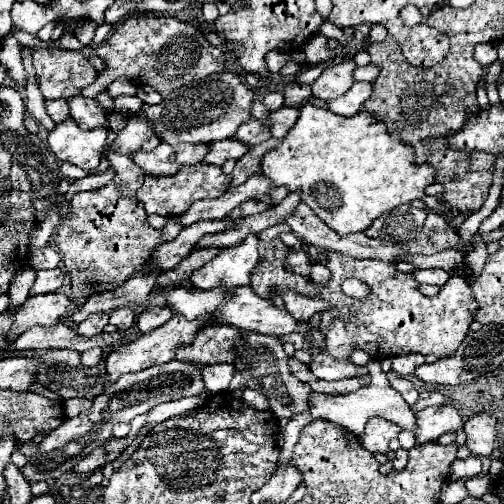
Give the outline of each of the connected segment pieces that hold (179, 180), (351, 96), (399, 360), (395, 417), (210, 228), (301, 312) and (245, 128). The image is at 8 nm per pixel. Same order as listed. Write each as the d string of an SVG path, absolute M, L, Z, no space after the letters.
M194 164L190 168L180 168L180 172L176 176L146 176L144 184L138 188L138 200L144 202L144 208L148 214L160 214L160 216L180 216L184 214L190 204L194 204L196 200L204 200L204 198L218 198L226 192L226 186L230 184L230 176L226 176L222 172L222 168L218 166L210 166L210 164Z
M354 82L348 92L338 96L336 100L328 100L328 110L332 110L338 116L354 116L362 110L362 104L370 94L370 82Z
M422 354L396 356L396 358L392 360L392 372L400 374L400 376L408 376L408 374L414 374L420 364L424 364L424 356L422 356Z
M370 360L368 364L370 368L370 376L372 376L372 382L366 386L366 388L360 388L356 392L350 392L350 394L340 394L340 396L324 396L324 394L312 394L310 396L310 406L312 406L312 412L304 412L304 414L298 414L296 416L296 436L284 436L288 442L286 446L294 446L296 440L298 440L298 434L300 434L300 428L308 422L314 422L314 420L330 420L330 422L336 422L344 428L348 428L350 432L354 432L356 436L364 432L364 426L370 418L378 416L378 418L386 418L390 420L392 424L400 424L402 430L408 430L408 432L416 432L418 424L416 424L416 416L412 412L412 408L404 402L404 398L400 396L400 392L396 392L394 388L390 388L388 384L388 378L386 374L380 370L380 362L378 360Z
M202 220L202 222L196 222L188 228L184 228L184 232L180 232L172 242L164 242L160 244L150 260L154 260L158 264L158 268L164 272L168 268L174 268L194 246L196 242L204 236L204 234L216 234L216 232L222 232L230 226L232 222L224 222L224 220Z
M286 292L282 298L284 298L286 310L290 312L290 316L296 322L306 322L312 318L312 314L328 308L328 304L324 304L324 300L306 298L306 296L300 296L298 292Z
M252 118L250 122L242 124L242 126L238 128L238 132L236 132L232 138L238 140L238 142L242 142L244 146L252 148L252 146L256 146L256 144L268 140L268 138L270 138L270 130L268 130L266 126L262 126L258 120Z

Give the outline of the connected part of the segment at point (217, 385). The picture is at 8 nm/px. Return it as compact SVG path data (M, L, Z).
M215 364L202 368L203 381L211 394L226 392L234 374L236 374L236 368L232 364Z

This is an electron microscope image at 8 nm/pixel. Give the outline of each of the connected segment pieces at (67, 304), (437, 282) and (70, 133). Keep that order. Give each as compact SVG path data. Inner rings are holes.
M52 294L52 296L32 296L28 298L12 316L12 328L6 336L6 342L12 342L18 338L24 330L32 326L54 326L64 316L76 310L76 302L70 296L64 294Z
M430 268L430 270L414 270L414 278L422 284L434 284L434 286L444 286L444 282L450 278L450 274L442 268Z
M66 120L48 132L48 146L58 160L72 162L82 170L92 170L100 164L106 136L106 128L82 130L74 120Z

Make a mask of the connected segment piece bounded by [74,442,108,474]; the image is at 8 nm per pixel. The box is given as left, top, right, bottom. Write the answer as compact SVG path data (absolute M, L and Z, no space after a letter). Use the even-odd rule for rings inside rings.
M106 442L104 444L100 444L98 448L94 448L84 460L80 460L80 464L74 468L76 472L80 472L80 474L84 474L84 472L92 472L96 466L98 468L102 468L104 466L104 462L106 462Z

